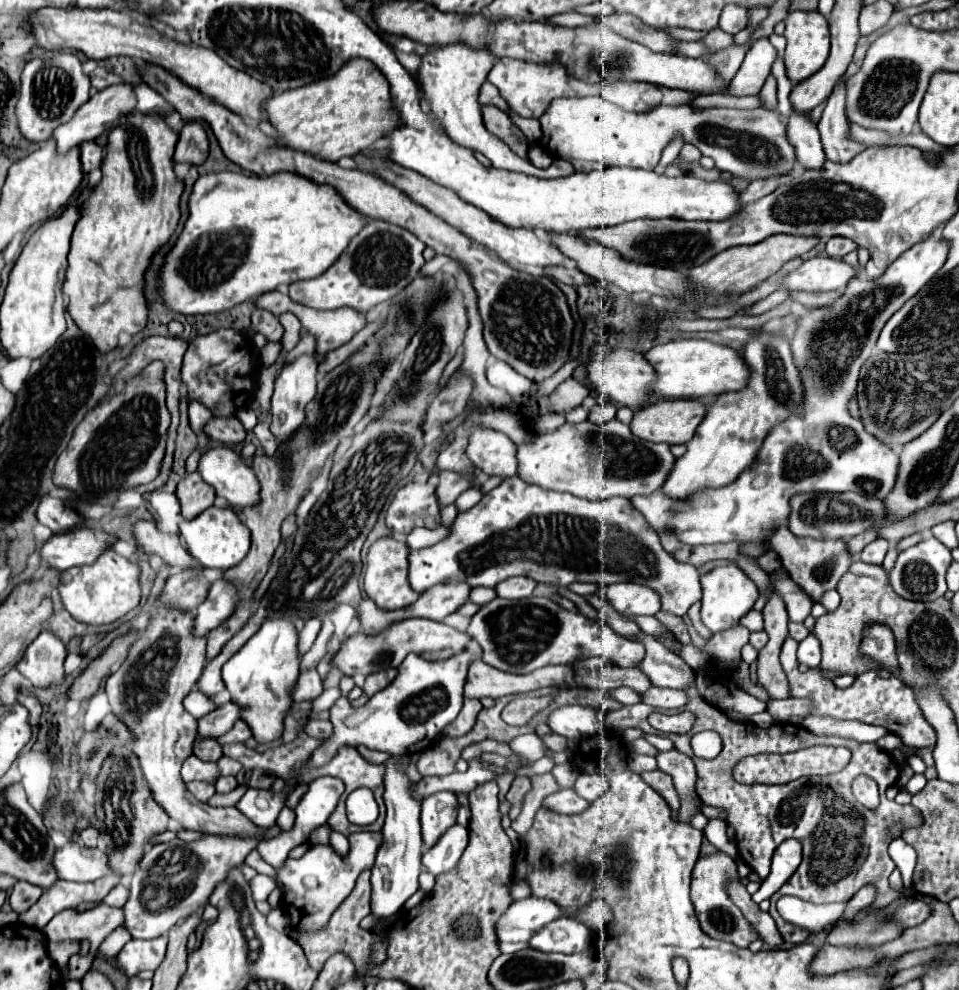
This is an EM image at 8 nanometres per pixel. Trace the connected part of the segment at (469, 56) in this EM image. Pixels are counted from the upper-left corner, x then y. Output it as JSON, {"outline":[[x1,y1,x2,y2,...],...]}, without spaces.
{"outline":[[450,44,444,48,436,48,434,52,426,54,420,66,420,84,424,90,424,98,430,100,432,104,432,114,440,122,440,126,446,130,446,134,460,146,470,148,474,152,484,154,490,164,498,170,510,170,510,172,526,172,536,178,552,179,569,176,575,170,570,162,563,159,556,159,546,169,536,168,532,162,518,158,504,142,500,142,496,136,492,136,480,114,480,104,478,104,478,94,482,84,488,78,488,72,494,66,494,56,486,50,474,50,464,44]]}

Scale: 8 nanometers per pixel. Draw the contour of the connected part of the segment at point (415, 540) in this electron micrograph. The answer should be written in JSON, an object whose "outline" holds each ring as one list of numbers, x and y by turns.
{"outline":[[440,526,436,530,414,530,412,534,408,534,406,544,410,546,410,550,418,550,418,548,426,548,426,546,434,546,442,540,446,540,450,536,450,528,448,526]]}

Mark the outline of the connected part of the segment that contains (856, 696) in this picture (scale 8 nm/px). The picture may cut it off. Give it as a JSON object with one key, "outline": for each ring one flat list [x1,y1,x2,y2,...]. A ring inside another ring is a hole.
{"outline":[[786,638,780,654,780,662,786,674,788,674,788,686,790,686,790,696,792,698,808,698,812,701,814,716,830,716,836,720,860,720,864,724,882,724,890,732,902,732,904,740,914,742,914,740,924,740,924,742,934,742,934,730,932,726,924,720,912,690,900,682,894,674,886,670,868,670,856,676,854,684,840,690,832,682,824,680,820,670,808,670,800,672,798,670,797,648,798,642,792,638]]}

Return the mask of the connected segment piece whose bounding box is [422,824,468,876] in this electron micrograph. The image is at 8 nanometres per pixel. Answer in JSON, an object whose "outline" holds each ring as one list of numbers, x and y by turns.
{"outline":[[454,824,446,830,444,836,422,856,422,864,434,876,452,870,468,844,468,830,460,824]]}

